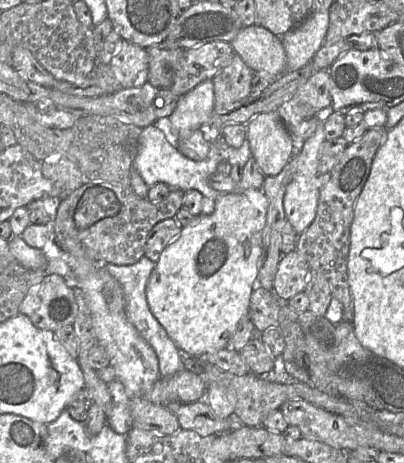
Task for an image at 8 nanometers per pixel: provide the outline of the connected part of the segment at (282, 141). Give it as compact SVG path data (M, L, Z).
M276 111L261 113L250 120L247 140L265 176L278 175L294 156L293 136Z

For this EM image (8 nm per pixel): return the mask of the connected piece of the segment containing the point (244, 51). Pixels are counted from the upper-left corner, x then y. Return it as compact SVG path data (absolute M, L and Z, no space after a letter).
M257 24L244 27L230 43L254 72L265 71L274 78L286 72L287 56L281 38L268 29Z

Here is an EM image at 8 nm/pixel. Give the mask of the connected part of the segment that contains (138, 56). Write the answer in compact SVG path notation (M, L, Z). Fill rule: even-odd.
M123 40L109 64L122 89L143 87L148 82L149 58L146 48Z

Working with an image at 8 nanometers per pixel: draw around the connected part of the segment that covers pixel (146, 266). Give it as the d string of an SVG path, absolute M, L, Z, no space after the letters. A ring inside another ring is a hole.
M144 256L133 265L119 266L111 263L105 263L104 265L109 274L122 286L125 301L125 313L128 321L156 352L159 360L160 377L165 379L184 370L185 367L182 360L183 352L179 350L176 344L171 340L166 330L154 317L148 306L146 284L156 263Z

